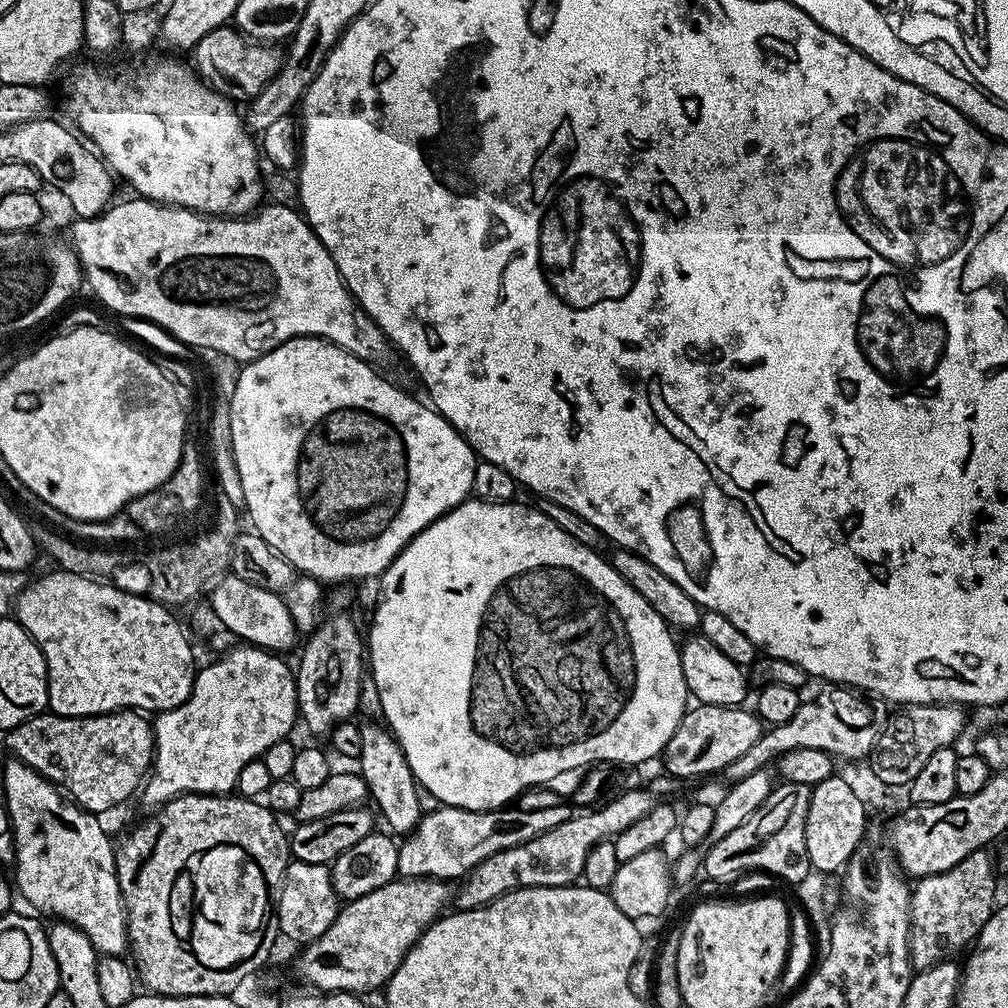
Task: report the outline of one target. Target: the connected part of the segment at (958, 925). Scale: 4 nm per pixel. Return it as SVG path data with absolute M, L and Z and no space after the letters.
M981 850L962 858L962 862L950 870L922 876L915 881L908 935L913 969L932 968L944 960L953 959L957 955L955 952L963 953L979 936L998 904L992 864L994 868L994 856L992 860L988 850Z

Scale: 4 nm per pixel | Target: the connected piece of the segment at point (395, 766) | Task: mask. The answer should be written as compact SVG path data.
M380 722L360 724L362 754L358 761L358 771L366 782L368 795L379 819L381 816L388 823L389 829L387 828L387 831L397 837L404 838L419 826L422 817L422 811L418 804L418 785L406 762L400 743L383 723L380 723L381 725L376 723Z

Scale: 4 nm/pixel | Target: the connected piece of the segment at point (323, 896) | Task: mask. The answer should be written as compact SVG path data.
M292 860L284 872L282 894L278 902L278 926L283 939L293 940L297 946L313 944L334 922L342 901L332 885L332 870L326 864L311 864Z

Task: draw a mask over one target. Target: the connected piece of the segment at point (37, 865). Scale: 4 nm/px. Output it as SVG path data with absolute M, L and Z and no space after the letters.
M8 758L5 762L2 779L6 782L6 818L12 823L13 842L16 845L14 884L19 895L21 892L37 908L37 913L49 912L56 916L52 918L59 918L63 923L82 930L100 956L123 957L130 948L128 913L124 910L124 896L120 892L114 840L104 833L100 825L101 817L65 798L61 789L51 780L15 758Z

